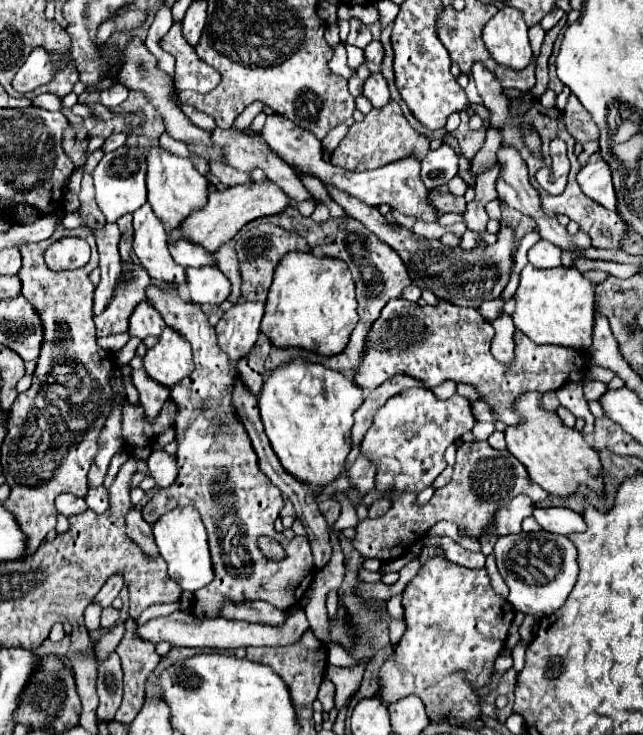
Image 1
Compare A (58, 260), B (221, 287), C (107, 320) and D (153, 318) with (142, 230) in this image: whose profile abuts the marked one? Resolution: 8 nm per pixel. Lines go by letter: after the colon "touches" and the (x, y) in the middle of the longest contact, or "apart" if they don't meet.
A: apart
B: touches (185, 275)
C: touches (133, 238)
D: apart

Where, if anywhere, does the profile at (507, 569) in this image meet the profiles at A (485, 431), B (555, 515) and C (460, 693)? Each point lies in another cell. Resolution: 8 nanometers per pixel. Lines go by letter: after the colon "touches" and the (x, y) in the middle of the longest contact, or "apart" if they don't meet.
A: apart
B: touches (555, 533)
C: touches (510, 604)

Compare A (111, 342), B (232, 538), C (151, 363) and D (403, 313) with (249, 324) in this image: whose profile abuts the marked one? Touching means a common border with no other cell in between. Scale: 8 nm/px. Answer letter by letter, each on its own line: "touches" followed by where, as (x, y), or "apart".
A: apart
B: touches (220, 347)
C: apart
D: apart

